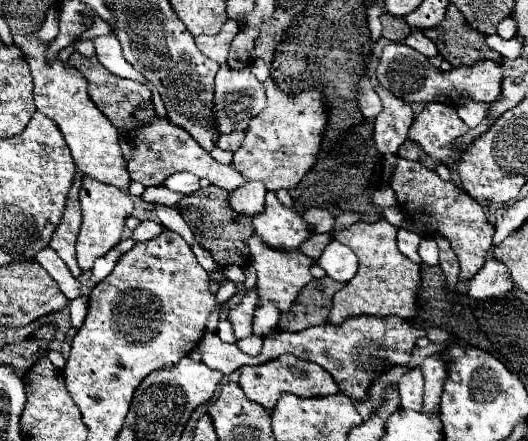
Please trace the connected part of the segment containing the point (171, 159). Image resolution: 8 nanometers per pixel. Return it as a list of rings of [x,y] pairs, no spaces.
[[[73,52],[69,56],[71,64],[85,76],[89,84],[89,98],[93,104],[111,120],[111,124],[133,144],[133,156],[127,162],[127,170],[131,174],[131,180],[141,182],[143,186],[161,186],[163,180],[175,172],[193,172],[199,178],[207,178],[211,184],[233,192],[243,184],[243,176],[233,170],[231,166],[219,164],[215,158],[211,158],[209,152],[205,152],[183,128],[173,124],[167,118],[151,118],[151,122],[137,122],[135,110],[143,104],[153,100],[153,94],[147,84],[135,82],[135,80],[123,80],[107,72],[97,58],[85,58],[79,52]]]

